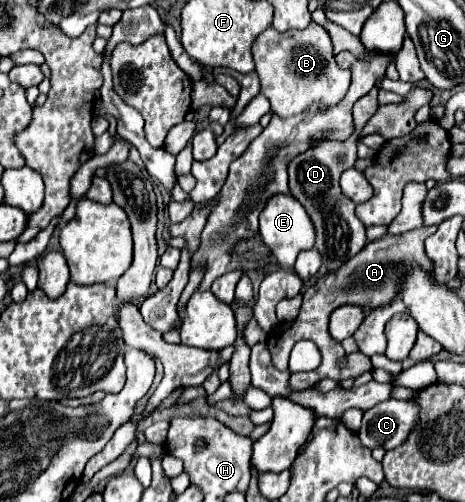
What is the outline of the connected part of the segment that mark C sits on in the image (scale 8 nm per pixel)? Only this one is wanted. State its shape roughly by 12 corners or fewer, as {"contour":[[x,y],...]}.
{"contour":[[388,399],[364,411],[368,449],[402,445],[420,419],[414,401]]}

